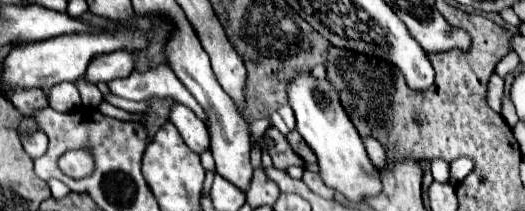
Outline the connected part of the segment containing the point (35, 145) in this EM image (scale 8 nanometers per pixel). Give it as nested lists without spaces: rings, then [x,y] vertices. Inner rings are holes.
[[[33,132],[25,142],[23,142],[23,150],[31,156],[31,158],[39,158],[45,150],[47,150],[47,136],[45,132]]]

